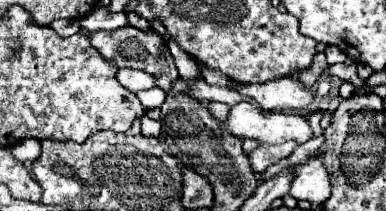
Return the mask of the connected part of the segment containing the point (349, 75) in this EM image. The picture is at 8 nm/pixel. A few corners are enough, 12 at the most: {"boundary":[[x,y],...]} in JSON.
{"boundary":[[351,60],[330,65],[326,72],[352,83],[364,85],[357,75],[357,63]]}

